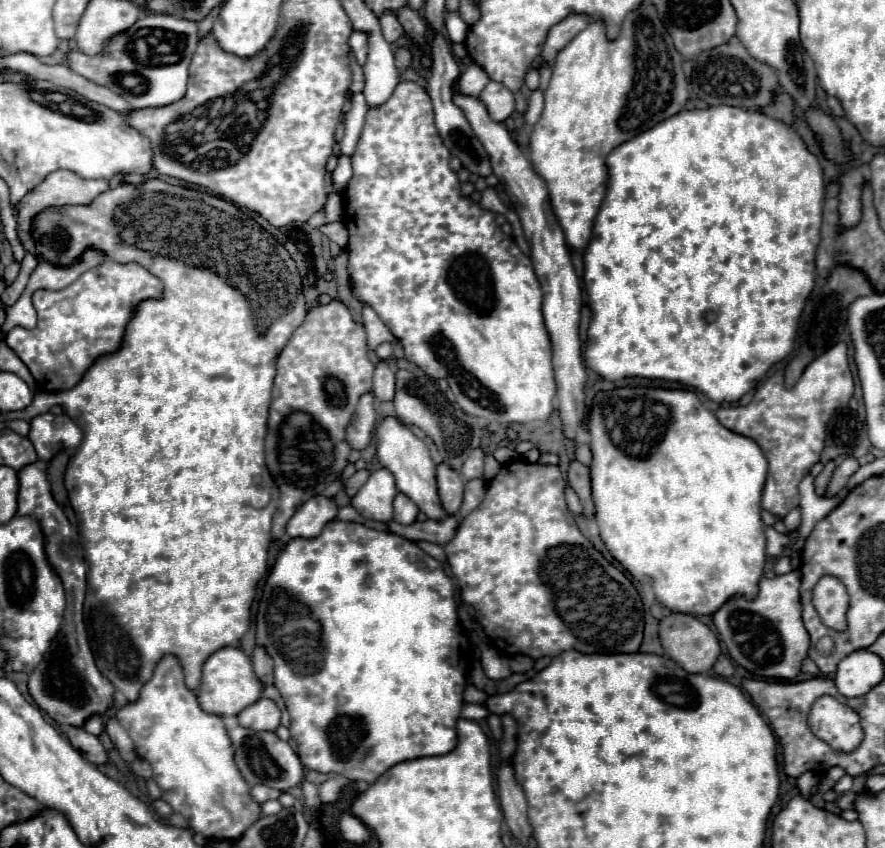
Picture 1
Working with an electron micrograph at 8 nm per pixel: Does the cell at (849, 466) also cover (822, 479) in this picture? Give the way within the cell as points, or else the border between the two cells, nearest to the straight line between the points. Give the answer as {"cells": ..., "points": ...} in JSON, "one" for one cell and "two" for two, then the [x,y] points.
{"cells":"two","points":[[824,496],[827,485],[829,484],[829,481],[831,480],[833,473],[835,472],[836,464],[838,462]]}

